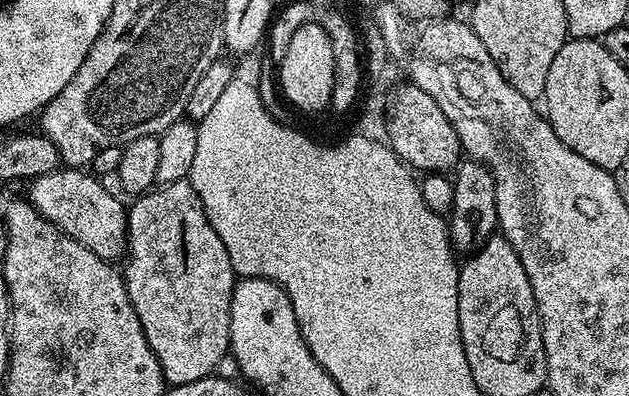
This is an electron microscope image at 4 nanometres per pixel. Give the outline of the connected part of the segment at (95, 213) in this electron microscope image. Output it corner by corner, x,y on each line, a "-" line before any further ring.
60,166
55,172
49,172
29,181
28,188
30,188
30,193
28,193
28,199
30,204
44,219
51,220
64,234
68,234
76,242
80,242
88,250
92,250
92,254
96,254
107,262
121,261
127,253
127,209
124,204
122,208
121,203
123,201
119,197
108,194
108,190
104,190
101,179
97,175
89,174
90,176
85,176
84,173
85,171
77,168

